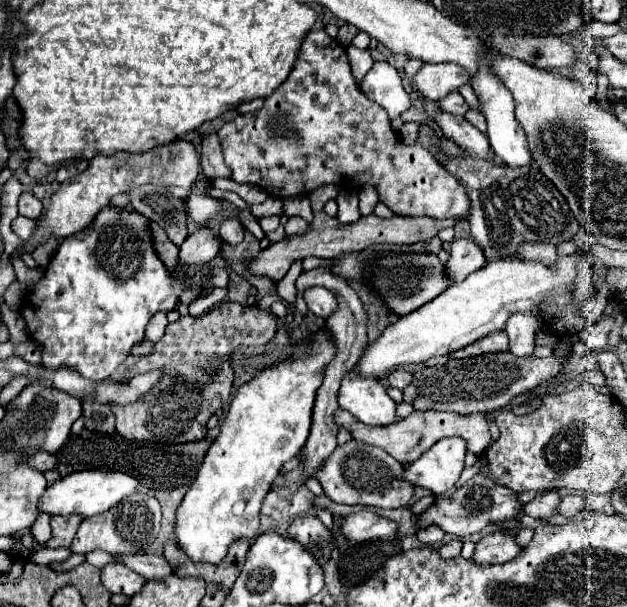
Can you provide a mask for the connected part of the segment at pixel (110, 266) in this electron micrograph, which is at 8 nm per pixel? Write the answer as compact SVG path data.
M105 206L89 232L77 232L57 248L45 276L25 298L21 316L31 338L41 346L41 362L47 368L69 364L71 368L81 368L85 376L113 376L119 364L131 354L131 348L145 338L145 326L153 314L173 310L183 290L183 274L169 274L161 260L157 260L147 220L135 210Z

